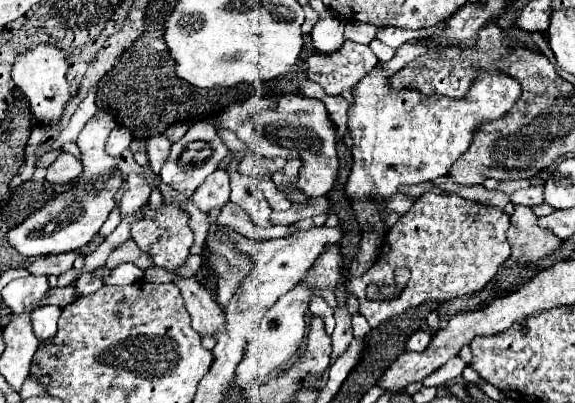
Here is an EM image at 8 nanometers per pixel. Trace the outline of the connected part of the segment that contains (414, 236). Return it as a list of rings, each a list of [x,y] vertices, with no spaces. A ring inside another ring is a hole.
[[[427,191],[389,229],[375,265],[365,275],[349,279],[345,289],[359,299],[359,313],[373,329],[407,309],[419,307],[421,303],[471,297],[495,277],[499,265],[511,255],[505,239],[507,227],[509,215],[503,209],[469,201],[455,193]],[[397,267],[407,267],[411,271],[411,279],[407,287],[395,295],[393,273]],[[369,283],[379,287],[383,295],[381,301],[369,301],[365,297]]]

